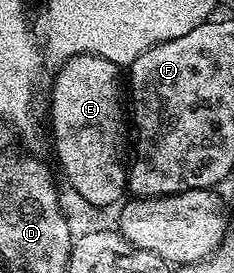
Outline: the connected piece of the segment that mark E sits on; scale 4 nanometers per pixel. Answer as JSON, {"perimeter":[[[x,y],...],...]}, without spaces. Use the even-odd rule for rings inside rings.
{"perimeter":[[[90,53],[75,55],[64,61],[51,81],[53,102],[49,105],[49,121],[53,124],[53,149],[57,152],[61,173],[71,187],[95,205],[116,206],[127,193],[127,165],[125,161],[121,162],[125,157],[127,109],[124,104],[121,106],[121,87],[123,91],[122,70],[111,63],[111,59]]]}

